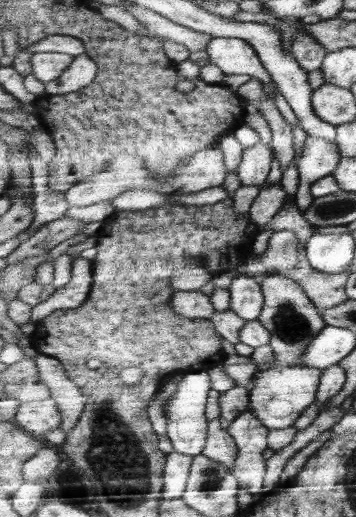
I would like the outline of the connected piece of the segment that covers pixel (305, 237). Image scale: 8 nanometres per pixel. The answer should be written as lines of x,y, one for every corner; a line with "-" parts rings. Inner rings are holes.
296,196
289,204
285,204
280,214
272,222
262,226
262,230
267,228
274,228
275,231
292,230
296,232
298,238
302,240
302,246
308,246
308,242
315,236
315,228
304,218

